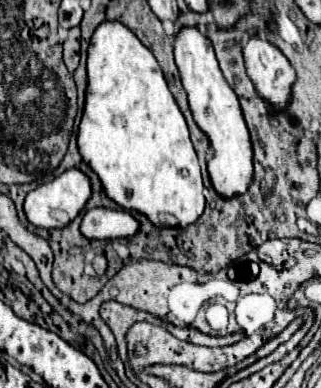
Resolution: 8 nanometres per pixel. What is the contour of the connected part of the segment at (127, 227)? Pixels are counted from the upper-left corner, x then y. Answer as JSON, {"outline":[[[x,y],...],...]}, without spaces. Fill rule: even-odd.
{"outline":[[[96,207],[84,213],[80,233],[86,239],[118,239],[130,237],[138,231],[138,221],[124,209]]]}

